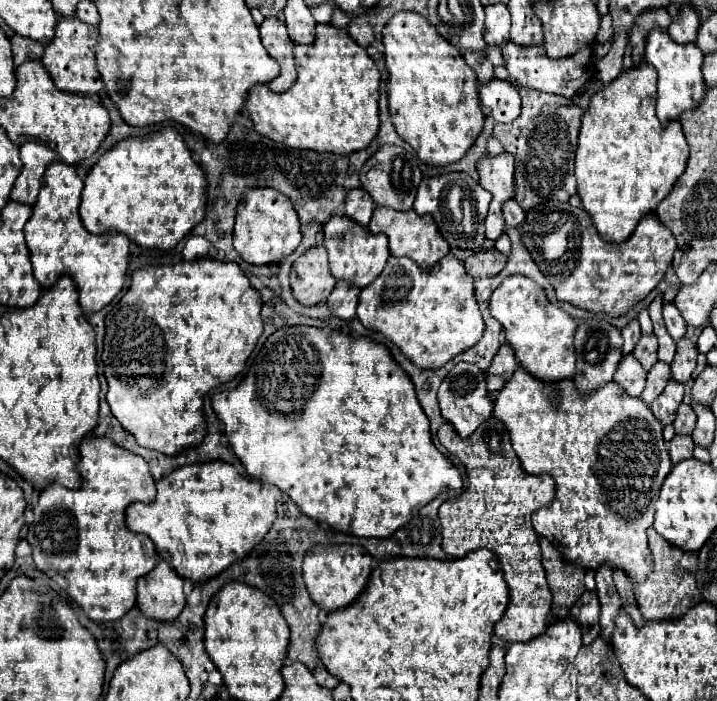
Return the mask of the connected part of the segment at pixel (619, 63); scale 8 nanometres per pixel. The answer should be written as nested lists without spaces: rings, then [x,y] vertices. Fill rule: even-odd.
[[[615,35],[615,37],[613,37],[613,47],[611,47],[611,51],[597,63],[599,79],[601,79],[603,83],[607,83],[607,81],[611,81],[611,79],[617,79],[619,73],[623,71],[625,47],[627,47],[625,35]]]

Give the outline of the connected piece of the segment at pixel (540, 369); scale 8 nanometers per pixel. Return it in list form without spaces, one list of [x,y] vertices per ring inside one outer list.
[[[511,275],[491,295],[491,315],[503,325],[509,347],[513,349],[519,365],[541,381],[563,381],[573,379],[575,373],[575,319],[549,303],[545,291],[529,277]]]

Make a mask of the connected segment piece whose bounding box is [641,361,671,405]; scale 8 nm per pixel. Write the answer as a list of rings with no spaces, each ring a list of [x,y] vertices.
[[[657,361],[657,363],[653,365],[653,369],[647,373],[647,387],[645,387],[641,399],[643,399],[647,405],[651,405],[653,399],[657,399],[657,397],[663,393],[665,385],[669,383],[669,379],[671,379],[671,369],[669,369],[669,365],[663,365],[661,361]]]

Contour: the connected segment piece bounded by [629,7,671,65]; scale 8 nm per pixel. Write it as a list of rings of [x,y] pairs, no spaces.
[[[657,8],[643,12],[643,15],[637,17],[637,23],[631,31],[629,43],[633,47],[633,63],[639,65],[643,63],[643,53],[645,53],[645,37],[649,29],[667,29],[671,25],[671,17],[667,9]]]

